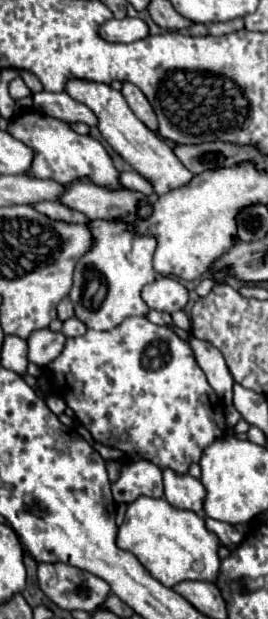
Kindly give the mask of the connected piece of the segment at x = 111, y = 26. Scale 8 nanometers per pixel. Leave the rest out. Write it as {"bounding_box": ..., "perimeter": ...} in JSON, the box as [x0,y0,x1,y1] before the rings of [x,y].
{"bounding_box":[101,18,147,42],"perimeter":[[[123,18],[123,20],[109,20],[101,24],[101,38],[107,42],[135,42],[147,36],[147,24],[139,18]]]}

